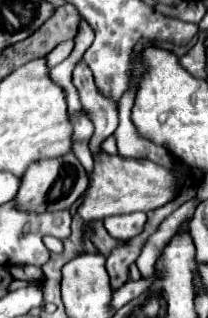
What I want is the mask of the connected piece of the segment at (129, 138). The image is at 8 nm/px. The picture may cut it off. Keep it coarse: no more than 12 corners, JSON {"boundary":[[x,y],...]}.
{"boundary":[[134,93],[118,107],[120,125],[114,133],[118,153],[130,159],[150,159],[164,167],[174,157],[136,131],[130,119]]}

